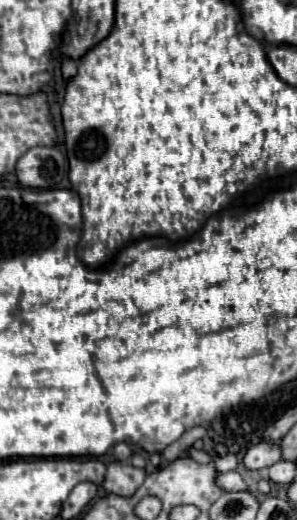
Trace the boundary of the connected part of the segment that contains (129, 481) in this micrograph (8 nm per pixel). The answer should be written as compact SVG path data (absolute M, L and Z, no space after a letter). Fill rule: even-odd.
M110 462L102 488L118 496L132 496L144 482L144 478L146 478L144 468L134 468L132 464L122 462Z

